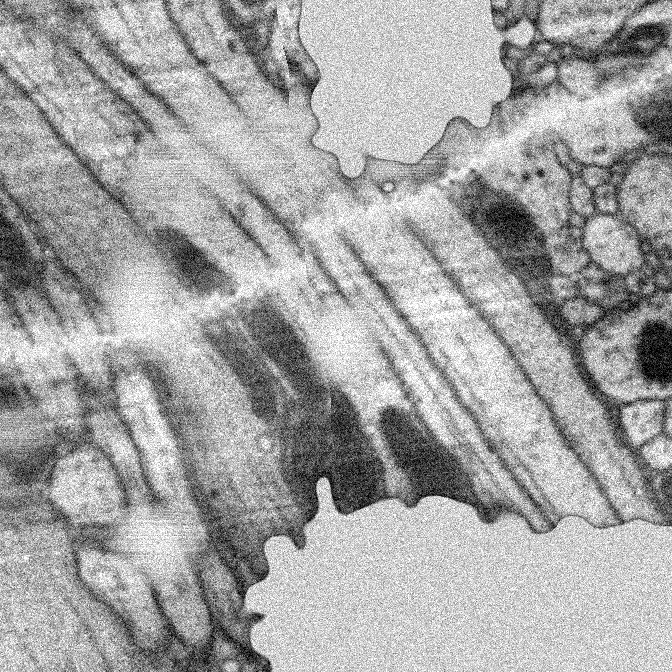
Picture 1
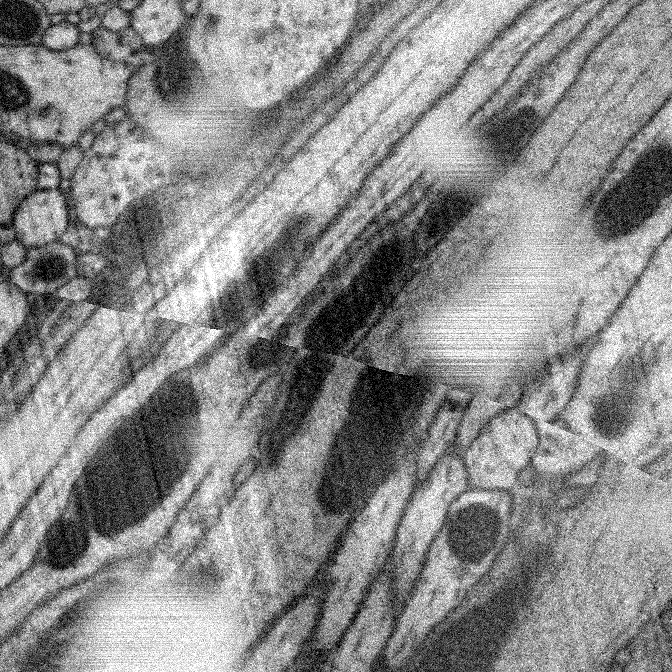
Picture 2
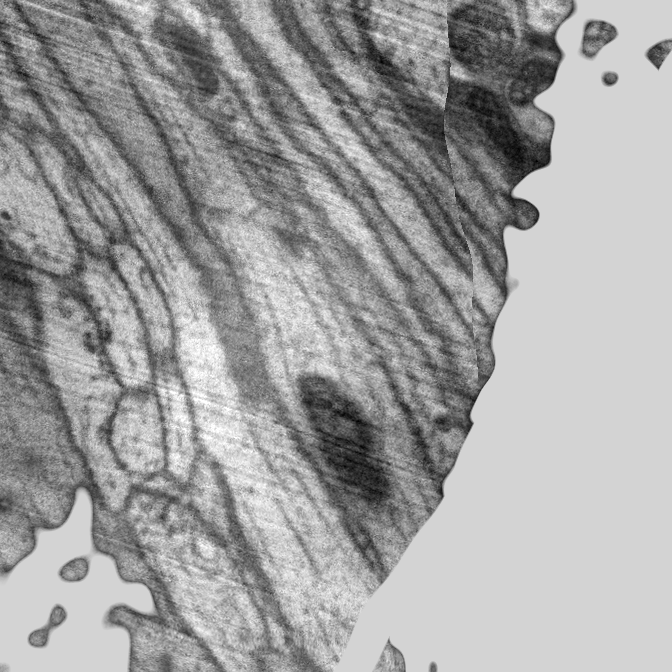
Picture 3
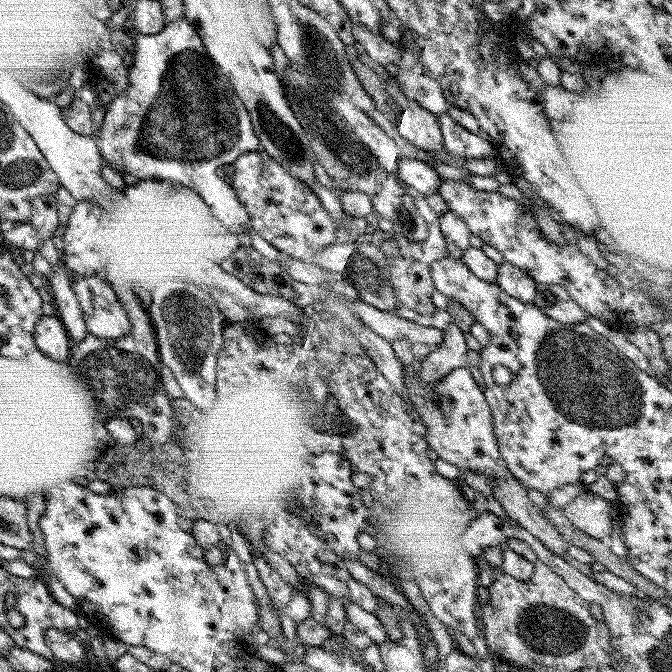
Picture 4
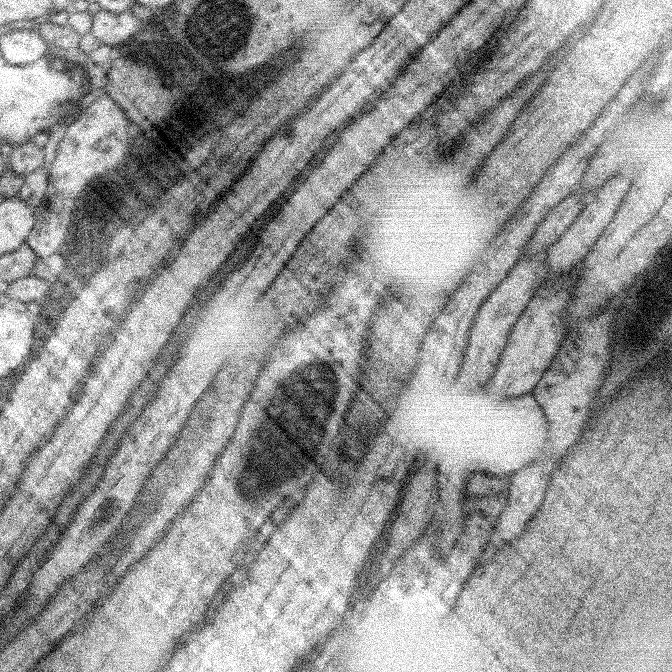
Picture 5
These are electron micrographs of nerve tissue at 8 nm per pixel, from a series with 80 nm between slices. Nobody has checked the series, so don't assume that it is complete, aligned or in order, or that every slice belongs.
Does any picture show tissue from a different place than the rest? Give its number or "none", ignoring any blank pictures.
4

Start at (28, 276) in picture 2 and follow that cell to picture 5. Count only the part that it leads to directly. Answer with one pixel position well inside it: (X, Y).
(6, 269)

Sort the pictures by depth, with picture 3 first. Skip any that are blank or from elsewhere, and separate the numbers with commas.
3, 5, 1, 2

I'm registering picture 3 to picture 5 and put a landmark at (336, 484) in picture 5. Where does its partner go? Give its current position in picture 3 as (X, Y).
(300, 502)

